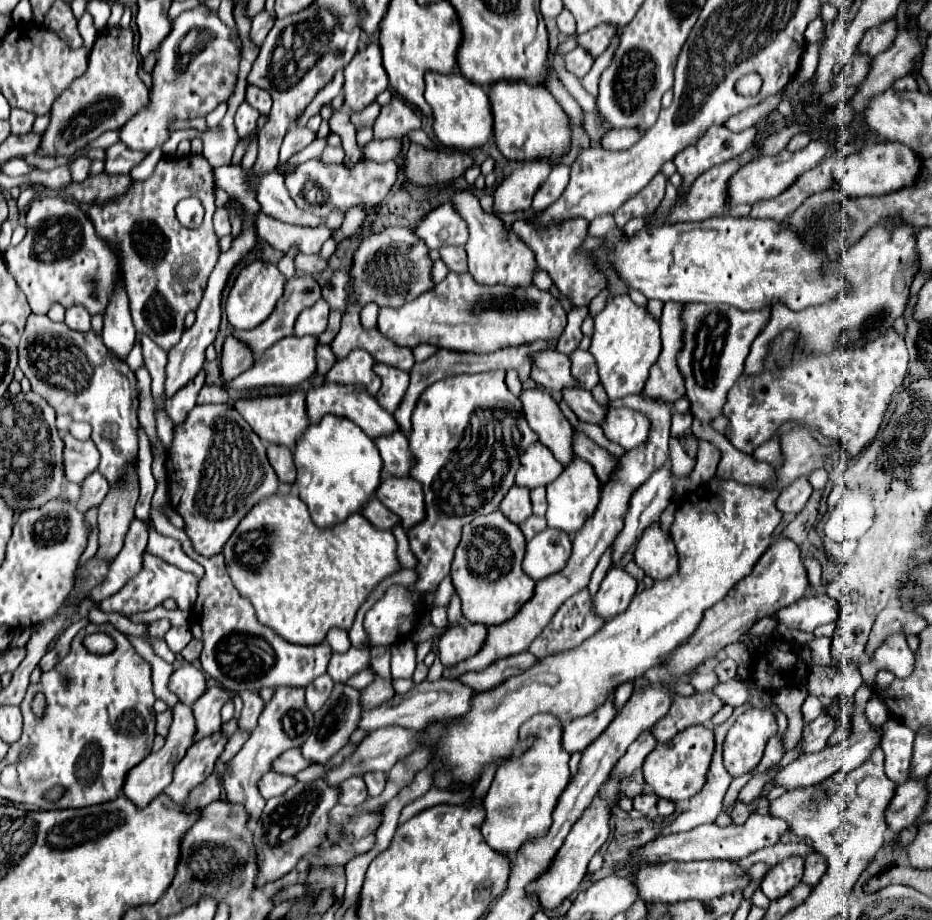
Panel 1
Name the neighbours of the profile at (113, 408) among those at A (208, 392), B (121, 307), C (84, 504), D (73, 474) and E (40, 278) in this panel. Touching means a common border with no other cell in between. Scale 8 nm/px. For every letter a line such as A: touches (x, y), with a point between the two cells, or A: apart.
A: apart
B: touches (110, 350)
C: touches (104, 476)
D: touches (98, 451)
E: touches (39, 313)

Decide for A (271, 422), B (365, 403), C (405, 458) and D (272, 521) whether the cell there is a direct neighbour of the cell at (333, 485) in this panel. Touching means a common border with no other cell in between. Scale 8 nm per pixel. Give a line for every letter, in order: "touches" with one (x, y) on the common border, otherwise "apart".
A: touches (301, 435)
B: touches (349, 420)
C: touches (381, 457)
D: touches (311, 517)

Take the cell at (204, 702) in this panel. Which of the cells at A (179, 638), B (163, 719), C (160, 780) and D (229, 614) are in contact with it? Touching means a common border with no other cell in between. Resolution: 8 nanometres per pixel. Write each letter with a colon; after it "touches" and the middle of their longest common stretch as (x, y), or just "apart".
A: apart
B: apart
C: touches (195, 723)
D: touches (226, 688)

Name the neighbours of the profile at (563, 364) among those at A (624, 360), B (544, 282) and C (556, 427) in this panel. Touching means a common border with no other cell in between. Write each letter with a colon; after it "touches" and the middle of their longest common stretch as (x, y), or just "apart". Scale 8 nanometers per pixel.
A: apart
B: apart
C: touches (541, 387)

